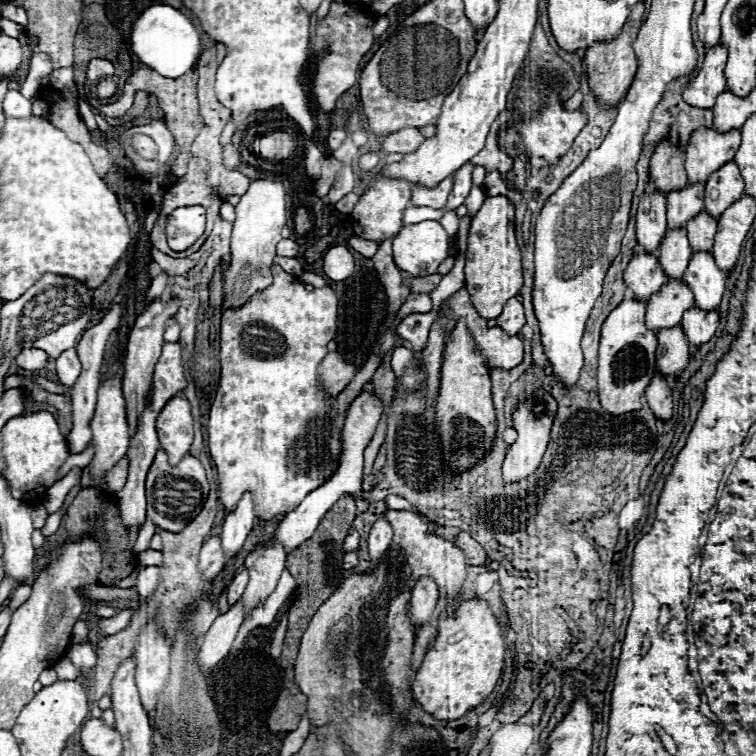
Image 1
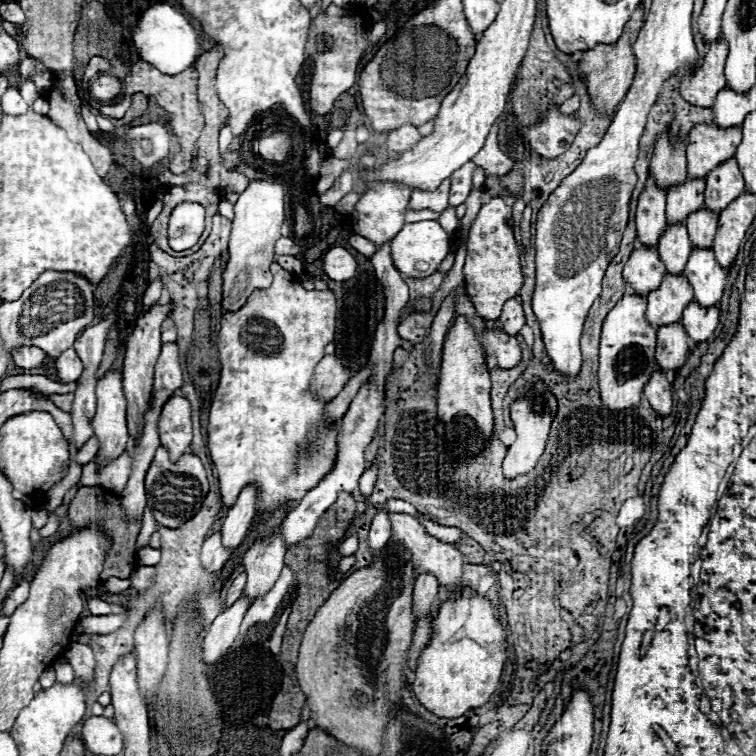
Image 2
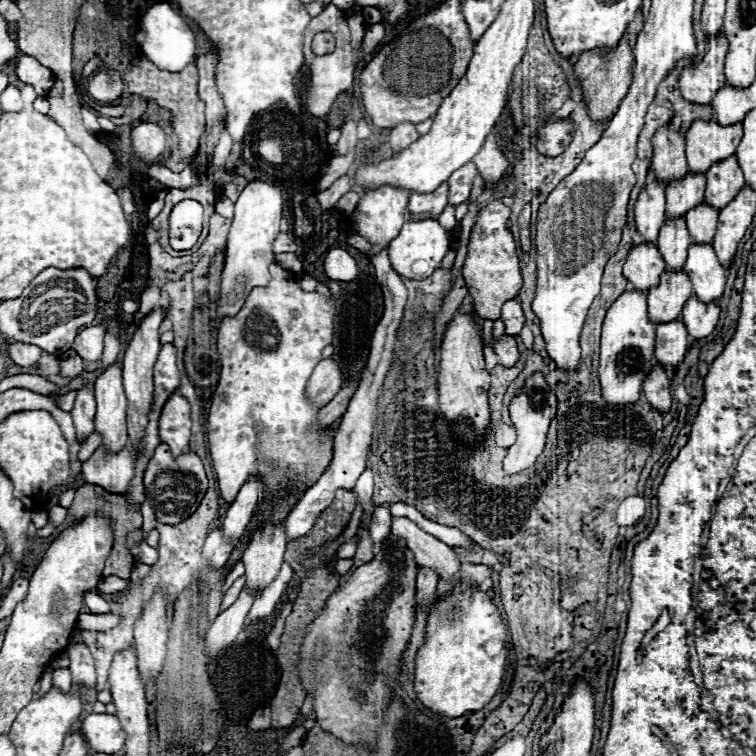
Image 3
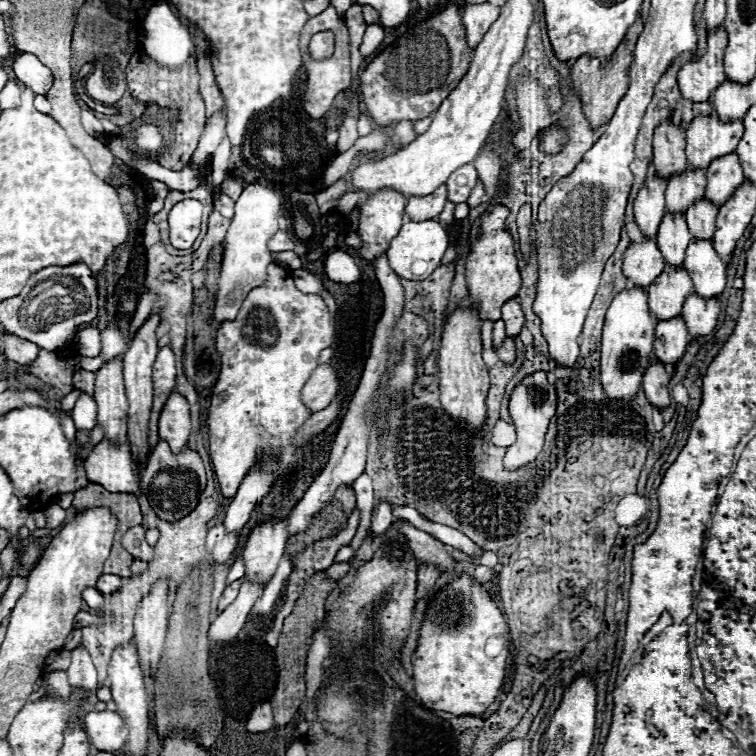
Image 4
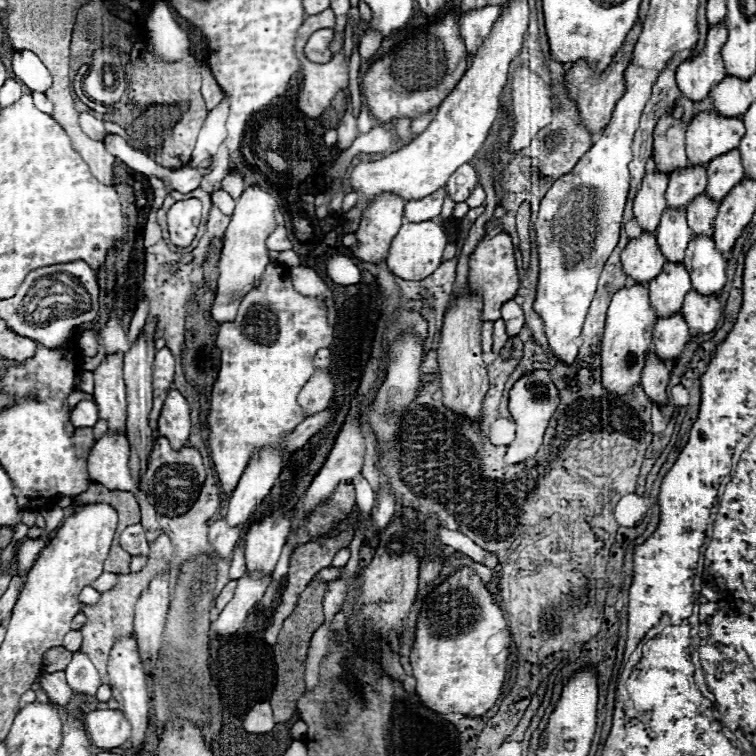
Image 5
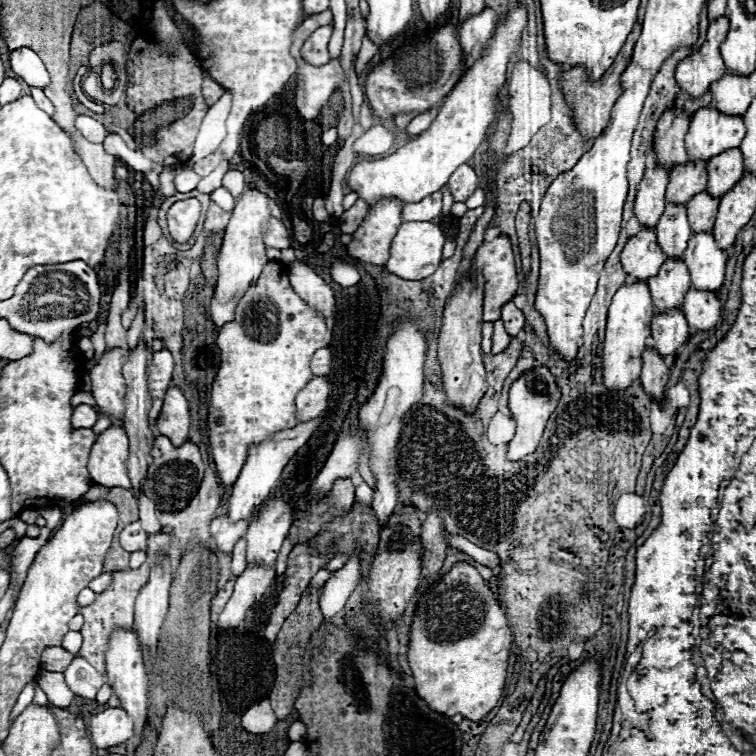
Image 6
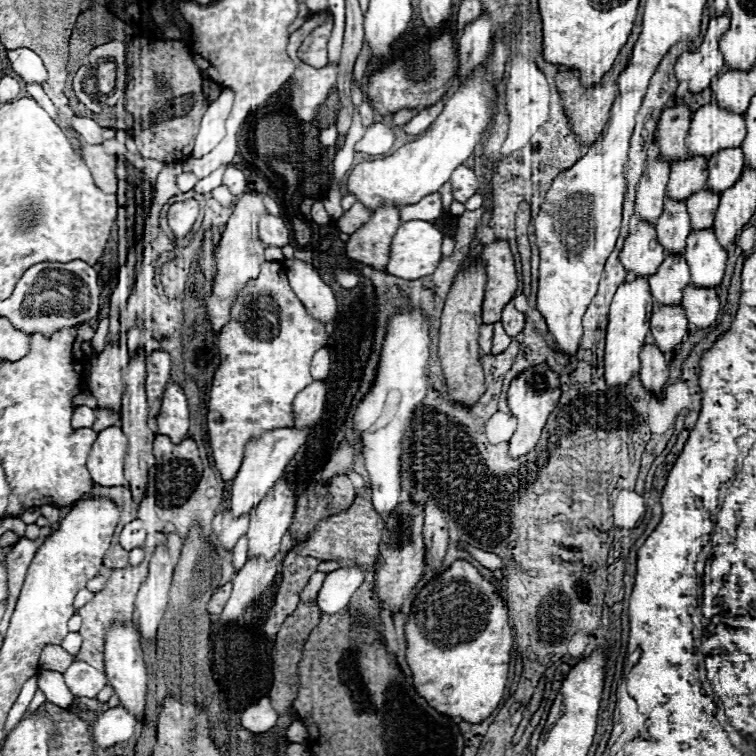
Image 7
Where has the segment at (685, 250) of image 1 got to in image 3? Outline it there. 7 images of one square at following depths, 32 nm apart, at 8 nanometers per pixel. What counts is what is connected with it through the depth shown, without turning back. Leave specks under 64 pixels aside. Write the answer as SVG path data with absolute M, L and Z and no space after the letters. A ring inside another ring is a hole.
M666 218L660 228L656 246L670 270L682 270L690 244L692 244L692 236L686 230L686 220Z

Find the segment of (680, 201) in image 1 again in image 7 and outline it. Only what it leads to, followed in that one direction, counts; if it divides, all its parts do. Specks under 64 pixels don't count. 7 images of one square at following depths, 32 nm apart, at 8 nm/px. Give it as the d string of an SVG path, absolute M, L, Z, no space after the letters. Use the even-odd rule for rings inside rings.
M704 156L676 160L676 164L672 164L666 194L674 200L686 200L690 194L702 190L706 186L706 180L708 180L708 172L706 172Z

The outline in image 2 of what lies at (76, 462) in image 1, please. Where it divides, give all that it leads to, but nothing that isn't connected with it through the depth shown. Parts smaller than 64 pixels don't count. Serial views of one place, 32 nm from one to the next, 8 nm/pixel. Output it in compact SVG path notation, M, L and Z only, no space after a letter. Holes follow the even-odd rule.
M92 436L92 438L80 448L80 452L78 452L72 460L84 466L84 464L88 464L88 462L96 456L96 452L98 452L98 440L96 440L96 436Z

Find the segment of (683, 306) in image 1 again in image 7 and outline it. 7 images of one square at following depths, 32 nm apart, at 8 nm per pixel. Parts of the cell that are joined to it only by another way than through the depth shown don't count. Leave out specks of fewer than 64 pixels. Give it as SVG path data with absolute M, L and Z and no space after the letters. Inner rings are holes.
M668 254L648 282L656 304L680 304L682 290L690 284L690 268L684 256Z

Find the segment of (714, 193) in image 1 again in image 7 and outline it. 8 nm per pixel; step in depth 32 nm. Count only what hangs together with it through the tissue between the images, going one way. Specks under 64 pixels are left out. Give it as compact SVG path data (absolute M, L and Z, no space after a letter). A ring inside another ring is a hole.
M726 148L708 158L708 190L722 194L728 190L744 170L744 154L740 148Z

